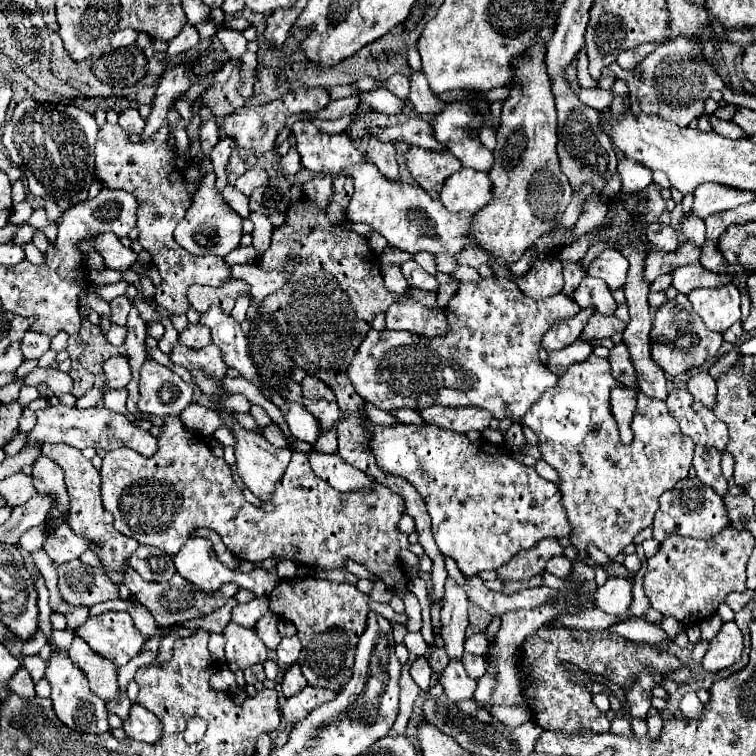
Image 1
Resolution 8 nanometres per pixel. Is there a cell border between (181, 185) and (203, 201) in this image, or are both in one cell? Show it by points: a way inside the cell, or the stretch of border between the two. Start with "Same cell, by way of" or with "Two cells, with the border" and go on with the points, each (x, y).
Two cells, with the border (195, 158), (195, 162), (203, 168), (203, 181), (200, 183), (198, 191), (194, 193), (190, 208), (186, 211), (186, 216), (176, 225), (175, 230)

